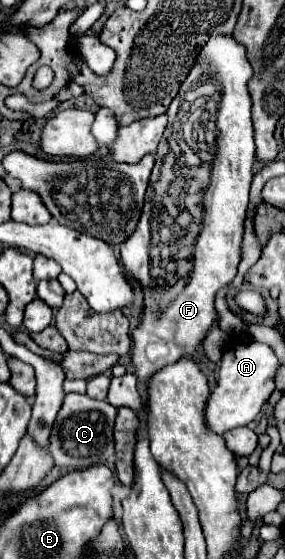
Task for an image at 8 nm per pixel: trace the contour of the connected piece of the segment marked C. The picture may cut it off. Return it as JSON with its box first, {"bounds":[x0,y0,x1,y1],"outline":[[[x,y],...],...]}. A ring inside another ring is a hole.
{"bounds":[49,394,117,470],"outline":[[[67,394],[65,402],[55,418],[49,436],[49,452],[57,466],[65,466],[69,470],[87,468],[93,464],[109,464],[115,456],[113,450],[113,424],[115,424],[117,408],[107,400],[99,402],[89,398],[87,394]]]}

